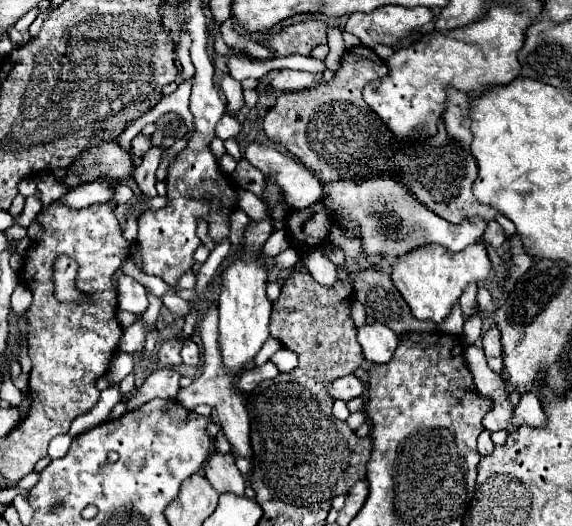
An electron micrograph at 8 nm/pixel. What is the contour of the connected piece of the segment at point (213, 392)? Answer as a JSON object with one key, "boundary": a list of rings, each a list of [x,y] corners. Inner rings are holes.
{"boundary":[[[212,306],[204,318],[200,320],[200,336],[202,336],[202,344],[204,344],[204,365],[203,372],[188,386],[188,388],[180,388],[178,392],[178,402],[182,406],[186,406],[188,410],[194,410],[200,404],[208,404],[214,410],[218,410],[218,418],[224,436],[228,438],[230,446],[232,446],[232,454],[238,458],[252,458],[252,446],[250,446],[250,420],[246,414],[246,408],[240,400],[240,396],[234,392],[234,384],[232,384],[232,376],[224,370],[224,365],[218,352],[218,310],[216,306]]]}

